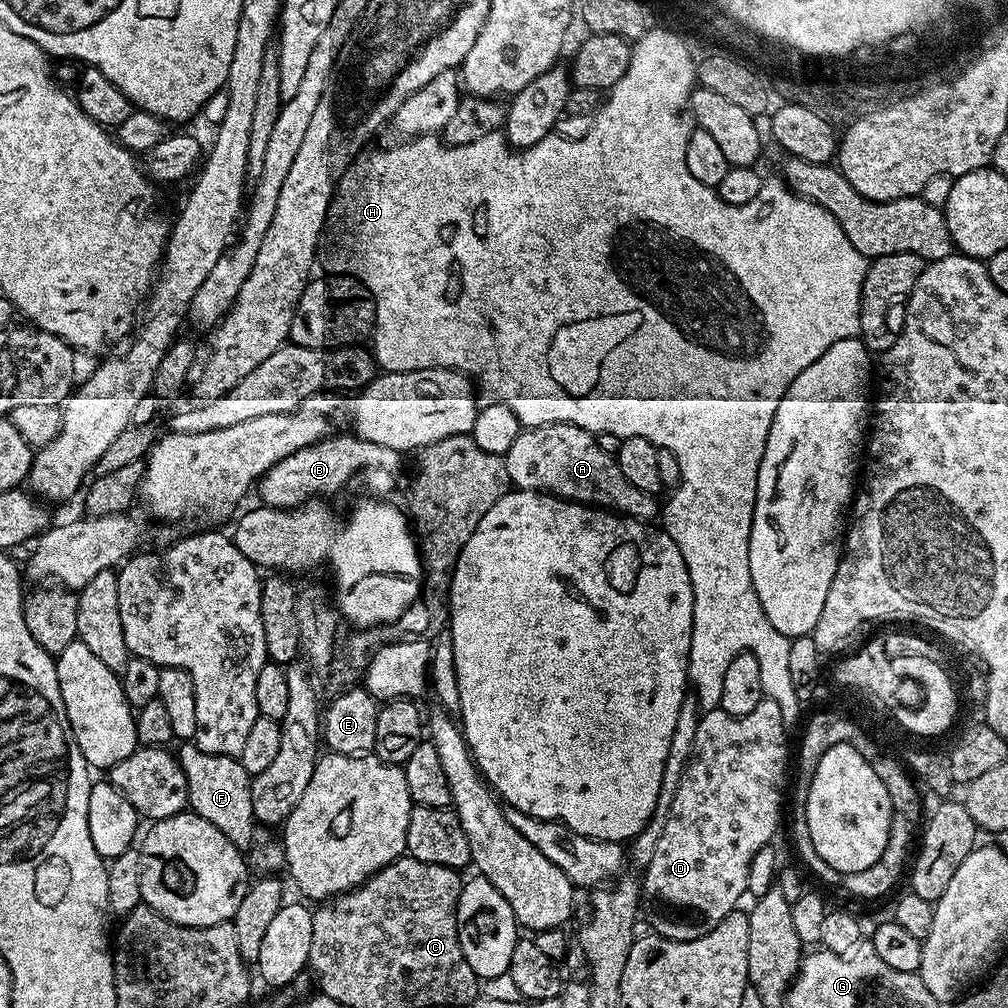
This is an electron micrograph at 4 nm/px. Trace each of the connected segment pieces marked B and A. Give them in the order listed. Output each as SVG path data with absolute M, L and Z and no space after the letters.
M355 434L336 436L319 440L316 444L306 446L270 466L258 481L261 505L269 508L299 508L313 498L328 498L340 492L359 472L364 472L364 480L368 483L369 493L384 498L396 488L400 480L401 453L390 450L390 446L378 446L374 442L361 440Z
M543 424L537 428L525 428L514 438L514 446L504 455L506 470L510 474L513 485L525 492L547 492L550 496L558 496L562 500L573 500L576 504L591 504L593 508L603 508L621 516L630 516L634 520L652 522L657 519L657 501L638 490L626 479L626 474L618 466L615 456L606 454L602 446L598 446L593 433L582 430L573 424Z

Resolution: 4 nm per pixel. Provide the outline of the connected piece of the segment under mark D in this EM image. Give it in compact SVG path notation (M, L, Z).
M765 698L758 702L755 710L750 710L750 714L745 716L731 716L726 714L720 707L707 709L701 715L698 734L694 734L694 746L692 747L692 757L688 759L688 764L684 767L682 782L678 782L678 794L674 794L674 802L670 806L670 814L666 826L662 830L662 838L658 838L658 846L654 850L654 858L650 858L648 867L642 872L642 892L645 897L653 896L656 900L661 900L664 904L669 904L672 908L685 908L688 912L697 912L702 919L708 920L709 925L717 924L726 914L737 911L740 899L745 899L748 887L746 878L750 875L750 862L762 846L773 843L772 835L776 832L776 827L780 824L780 807L784 804L784 771L788 768L788 732L782 710L778 702Z

